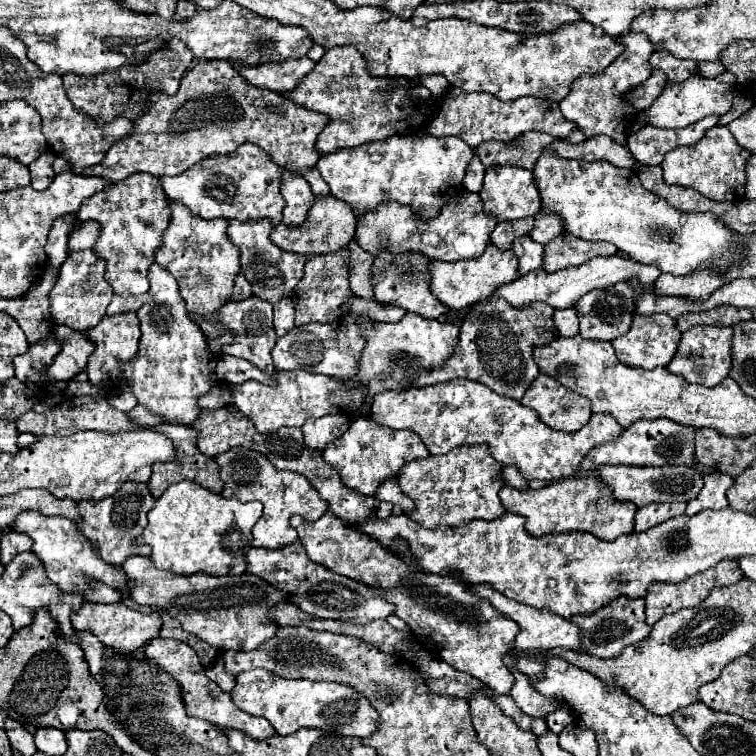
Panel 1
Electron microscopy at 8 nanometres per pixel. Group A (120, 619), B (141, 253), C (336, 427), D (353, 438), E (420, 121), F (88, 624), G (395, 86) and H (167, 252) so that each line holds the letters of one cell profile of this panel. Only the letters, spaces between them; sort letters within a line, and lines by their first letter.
A F
B
C
D
E G
H

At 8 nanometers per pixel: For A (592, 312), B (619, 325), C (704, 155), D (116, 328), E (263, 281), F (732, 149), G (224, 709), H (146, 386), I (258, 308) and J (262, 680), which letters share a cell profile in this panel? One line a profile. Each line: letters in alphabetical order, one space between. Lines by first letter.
A B
C F
D
E
G
H
I
J

